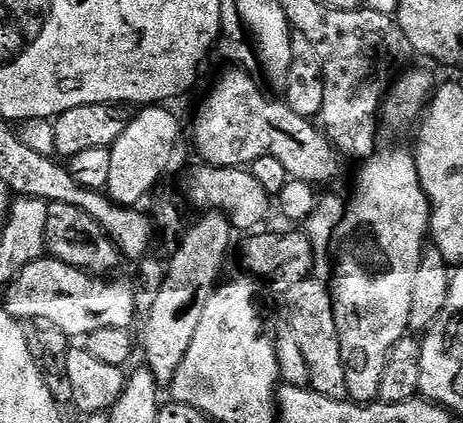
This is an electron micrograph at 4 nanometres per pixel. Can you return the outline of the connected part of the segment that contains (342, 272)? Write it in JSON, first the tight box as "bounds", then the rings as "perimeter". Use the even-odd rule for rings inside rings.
{"bounds":[329,145,431,404],"perimeter":[[[380,145],[360,166],[363,167],[355,178],[355,195],[346,203],[343,219],[336,230],[335,241],[338,249],[343,249],[343,254],[334,255],[329,285],[347,394],[354,401],[370,404],[380,397],[383,373],[396,341],[408,337],[412,325],[414,282],[424,247],[429,242],[431,206],[421,188],[412,147]]]}

